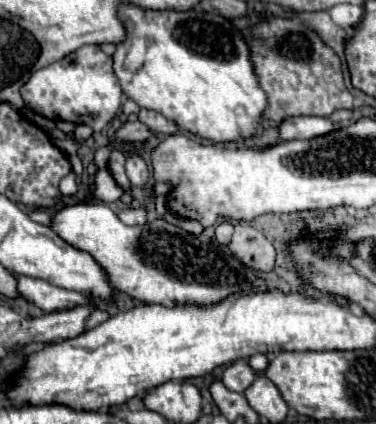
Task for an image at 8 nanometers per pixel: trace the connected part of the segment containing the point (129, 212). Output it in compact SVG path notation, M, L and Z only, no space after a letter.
M128 206L128 208L124 208L120 214L118 214L118 218L126 224L126 226L144 226L146 224L146 208L142 206L142 208L132 208L132 206Z

